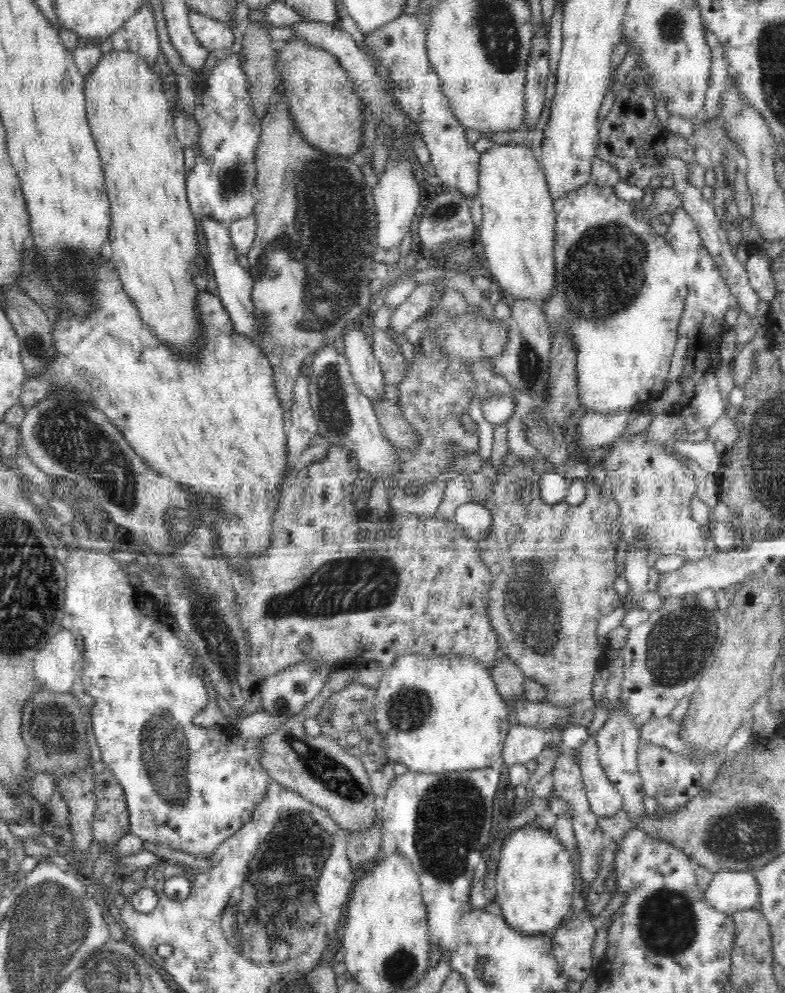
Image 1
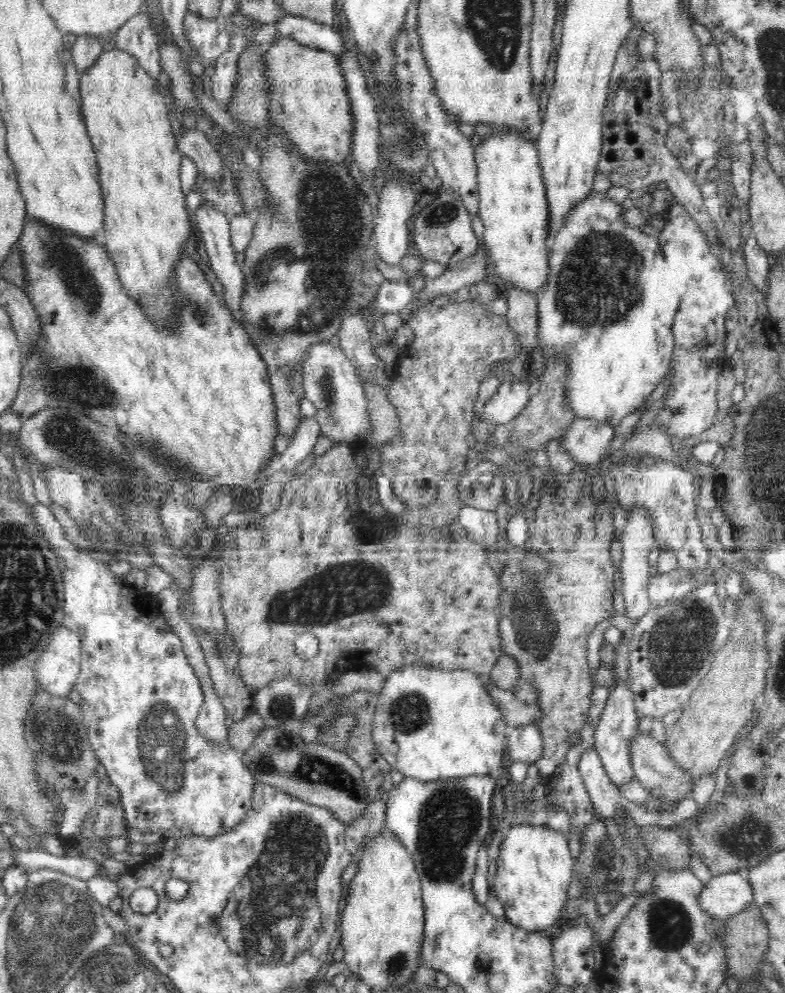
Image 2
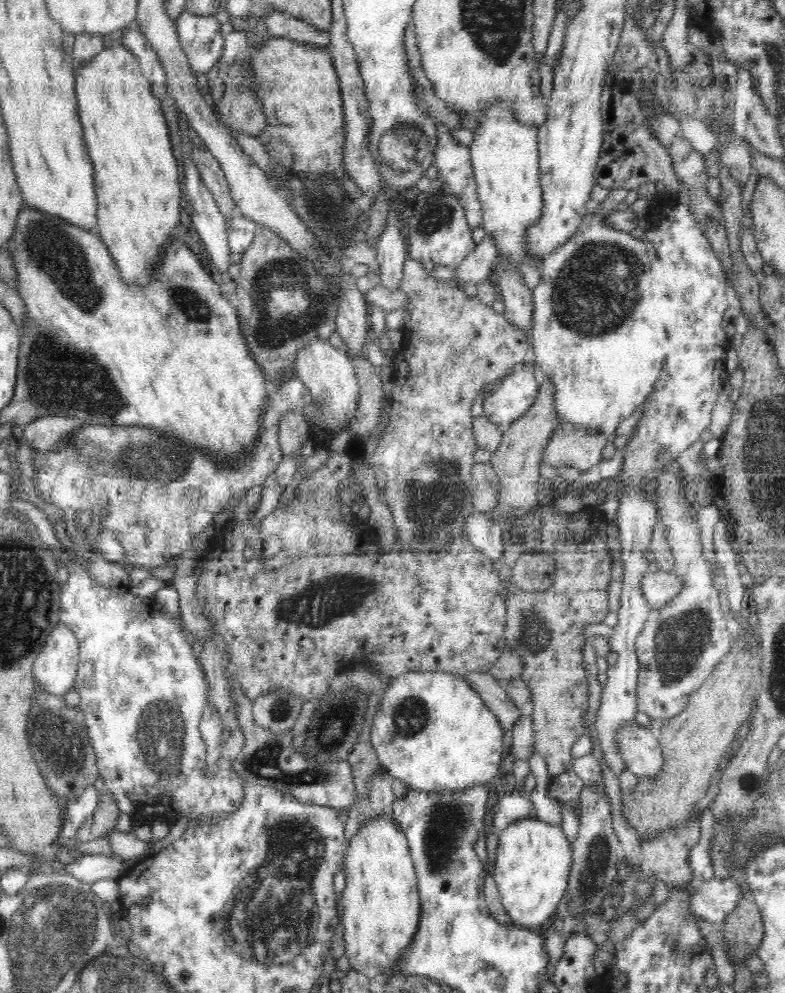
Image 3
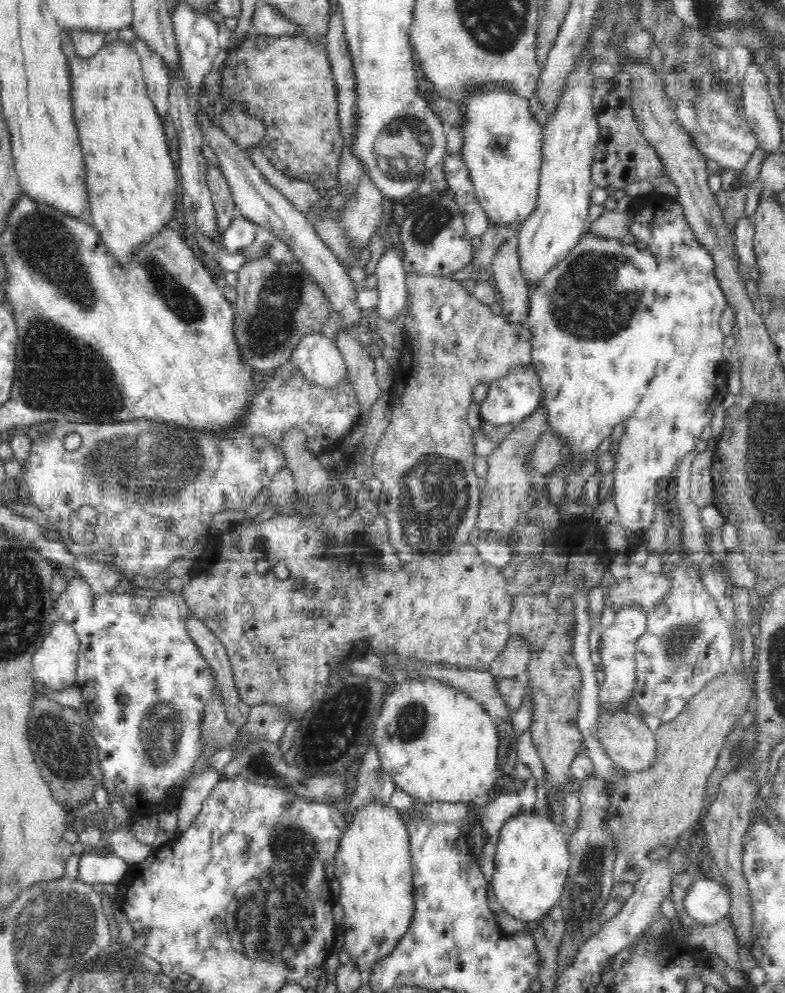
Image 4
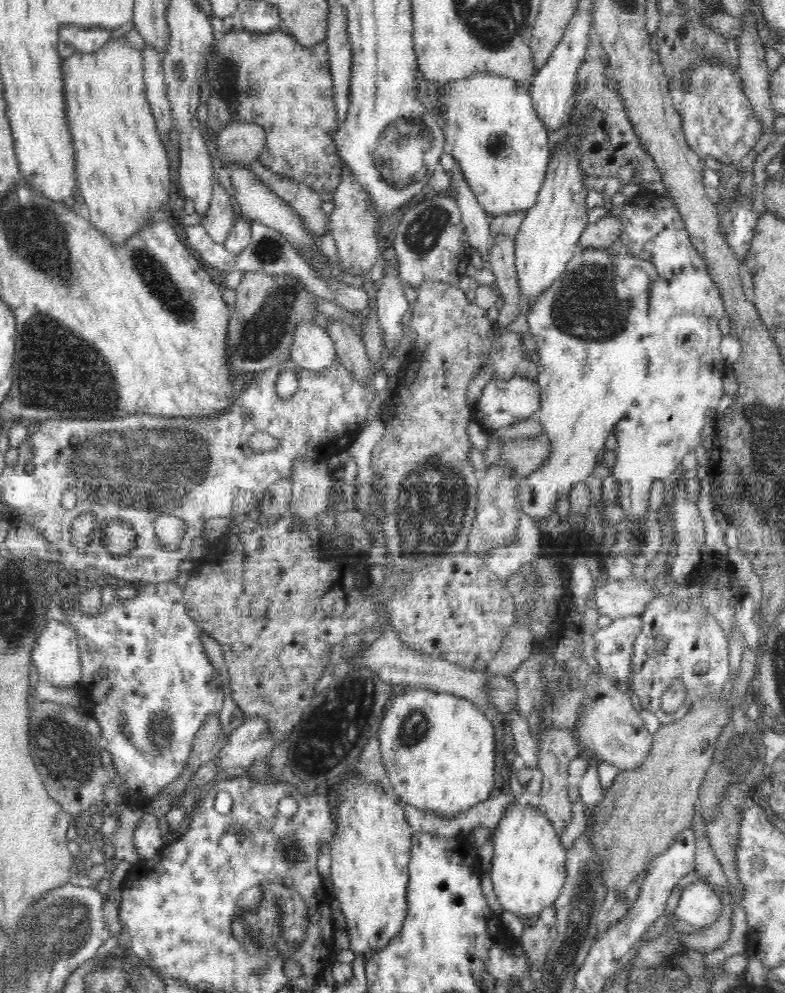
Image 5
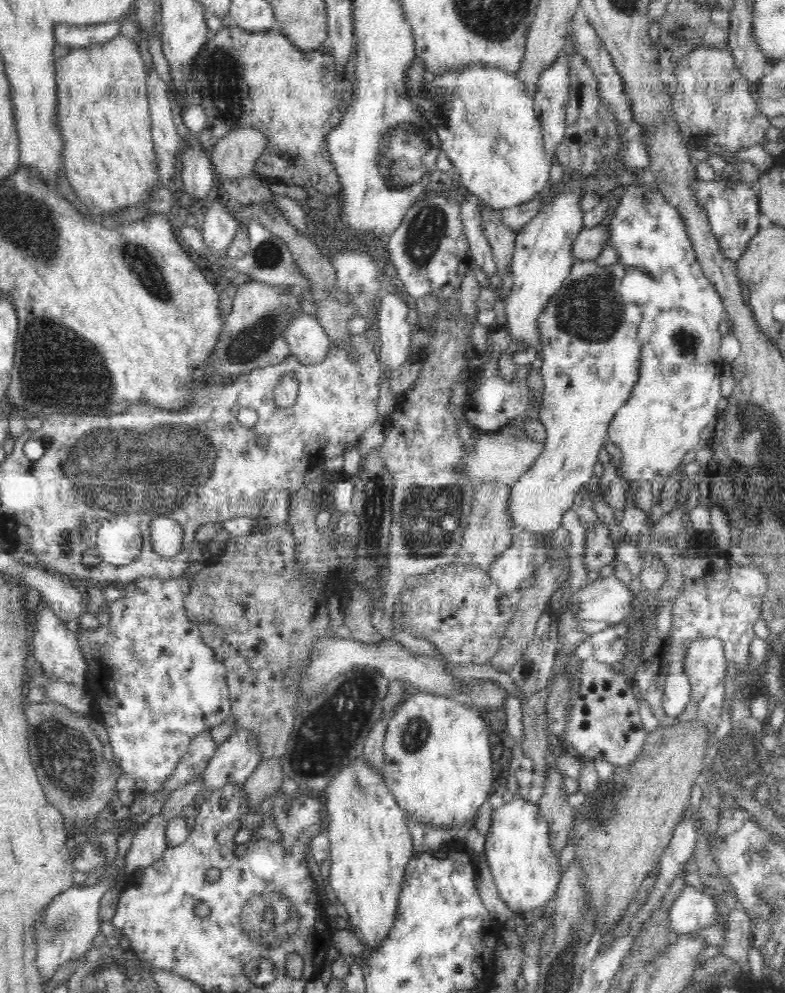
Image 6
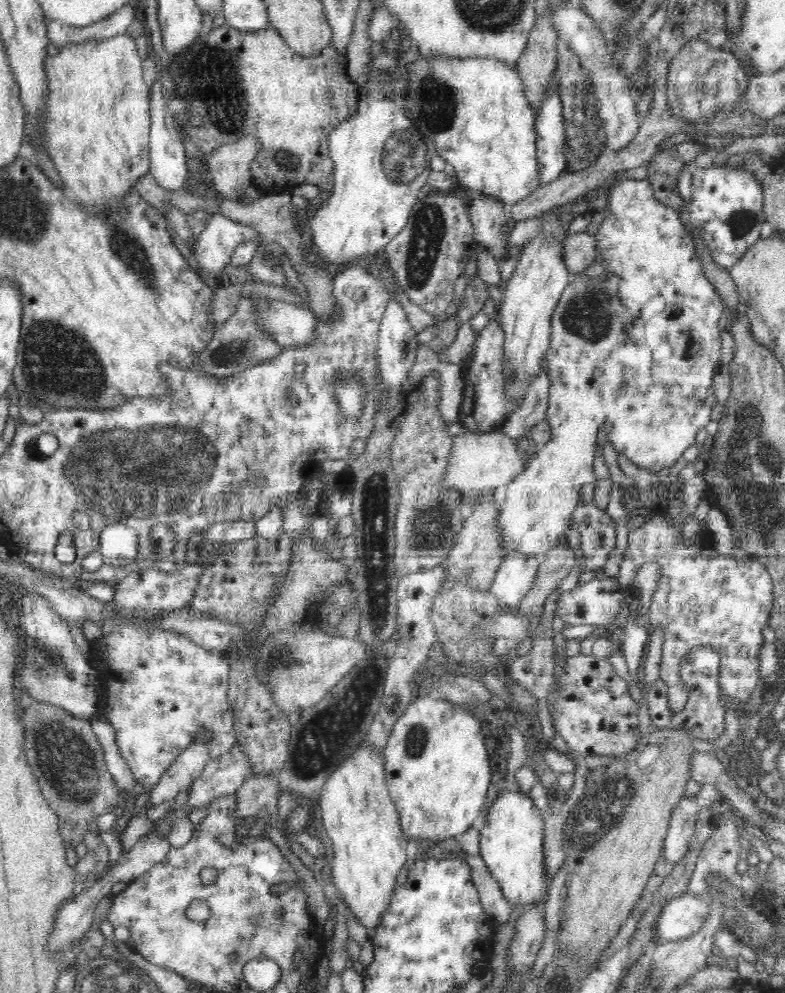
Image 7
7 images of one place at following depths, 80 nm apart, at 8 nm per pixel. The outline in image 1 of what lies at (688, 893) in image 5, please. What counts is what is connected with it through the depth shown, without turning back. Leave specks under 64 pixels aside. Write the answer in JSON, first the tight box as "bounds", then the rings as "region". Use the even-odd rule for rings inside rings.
{"bounds":[703,871,759,916],"region":[[[753,871],[716,873],[707,885],[703,885],[703,889],[707,905],[730,916],[758,906],[759,886]]]}

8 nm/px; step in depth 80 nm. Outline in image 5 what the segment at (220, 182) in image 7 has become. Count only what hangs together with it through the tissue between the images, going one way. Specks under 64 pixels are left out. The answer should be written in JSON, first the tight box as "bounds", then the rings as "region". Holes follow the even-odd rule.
{"bounds":[212,122,266,170],"region":[[[232,122],[217,135],[212,149],[223,164],[237,162],[250,170],[252,162],[264,152],[266,140],[259,124]]]}

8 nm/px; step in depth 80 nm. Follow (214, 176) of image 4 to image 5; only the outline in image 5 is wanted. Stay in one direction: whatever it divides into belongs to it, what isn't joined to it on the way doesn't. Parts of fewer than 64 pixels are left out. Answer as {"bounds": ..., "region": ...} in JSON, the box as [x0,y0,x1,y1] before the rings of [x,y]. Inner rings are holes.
{"bounds":[200,180,234,244],"region":[[[216,180],[212,186],[212,198],[209,209],[200,224],[216,244],[225,244],[226,238],[234,226],[234,209],[230,203],[231,191],[226,190]]]}

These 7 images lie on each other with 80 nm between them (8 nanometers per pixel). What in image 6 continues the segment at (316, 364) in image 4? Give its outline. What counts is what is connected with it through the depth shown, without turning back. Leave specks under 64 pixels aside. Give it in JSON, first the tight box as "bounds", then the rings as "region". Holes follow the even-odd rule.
{"bounds":[282,313,331,365],"region":[[[298,313],[283,328],[282,336],[290,346],[292,355],[296,355],[304,365],[313,365],[327,357],[331,338],[313,315]]]}

